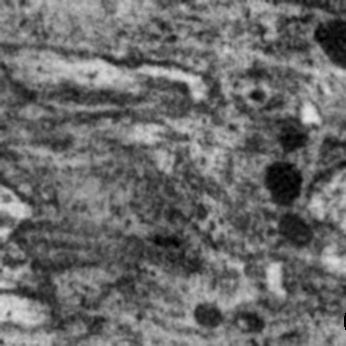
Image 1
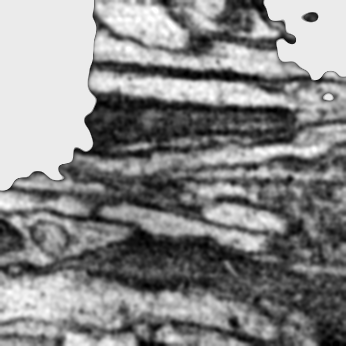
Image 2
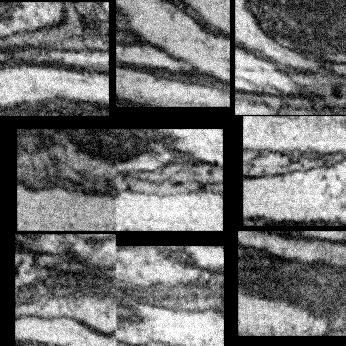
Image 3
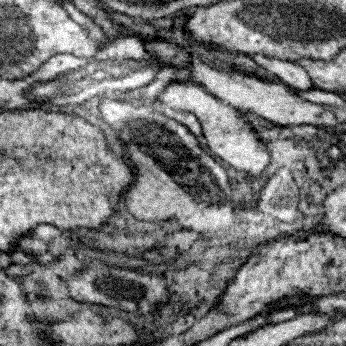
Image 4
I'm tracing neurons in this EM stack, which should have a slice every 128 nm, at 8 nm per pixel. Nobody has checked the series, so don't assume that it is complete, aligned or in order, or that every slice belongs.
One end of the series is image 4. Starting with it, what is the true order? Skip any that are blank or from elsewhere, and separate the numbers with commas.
4, 3, 2, 1

